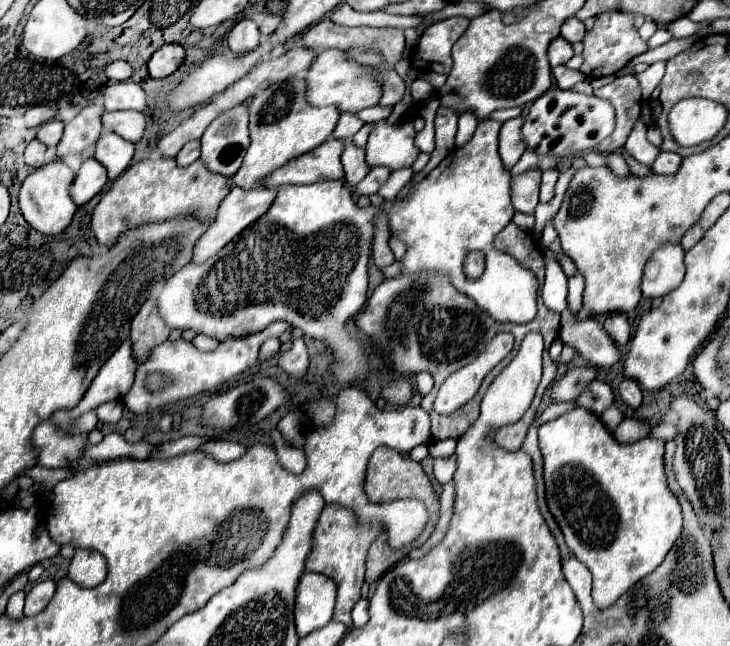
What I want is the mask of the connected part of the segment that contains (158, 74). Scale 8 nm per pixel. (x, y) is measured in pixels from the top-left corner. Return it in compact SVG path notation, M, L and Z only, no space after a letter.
M164 44L148 60L148 74L150 78L156 80L166 78L174 74L182 62L184 62L184 48L180 44Z

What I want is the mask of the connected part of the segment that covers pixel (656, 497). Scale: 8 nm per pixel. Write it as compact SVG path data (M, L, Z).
M582 407L542 424L538 438L544 456L548 508L562 528L570 552L592 572L594 604L604 610L612 606L630 586L656 570L682 532L680 504L670 492L664 474L664 440L644 438L634 444L620 444L616 442L612 430L608 430L596 414Z

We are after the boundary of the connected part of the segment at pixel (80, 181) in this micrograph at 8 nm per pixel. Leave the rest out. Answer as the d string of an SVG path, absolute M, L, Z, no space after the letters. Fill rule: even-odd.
M88 158L80 172L76 174L76 180L74 180L74 186L70 190L74 202L78 206L90 202L104 186L108 184L108 176L106 176L106 168L96 160L96 158Z

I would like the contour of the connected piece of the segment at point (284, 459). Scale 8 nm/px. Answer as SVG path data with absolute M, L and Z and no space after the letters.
M278 430L272 432L272 440L276 446L276 456L278 462L291 472L292 474L300 474L306 468L306 458L304 458L304 450L294 450L294 446L286 446L286 442L282 442L282 436Z

